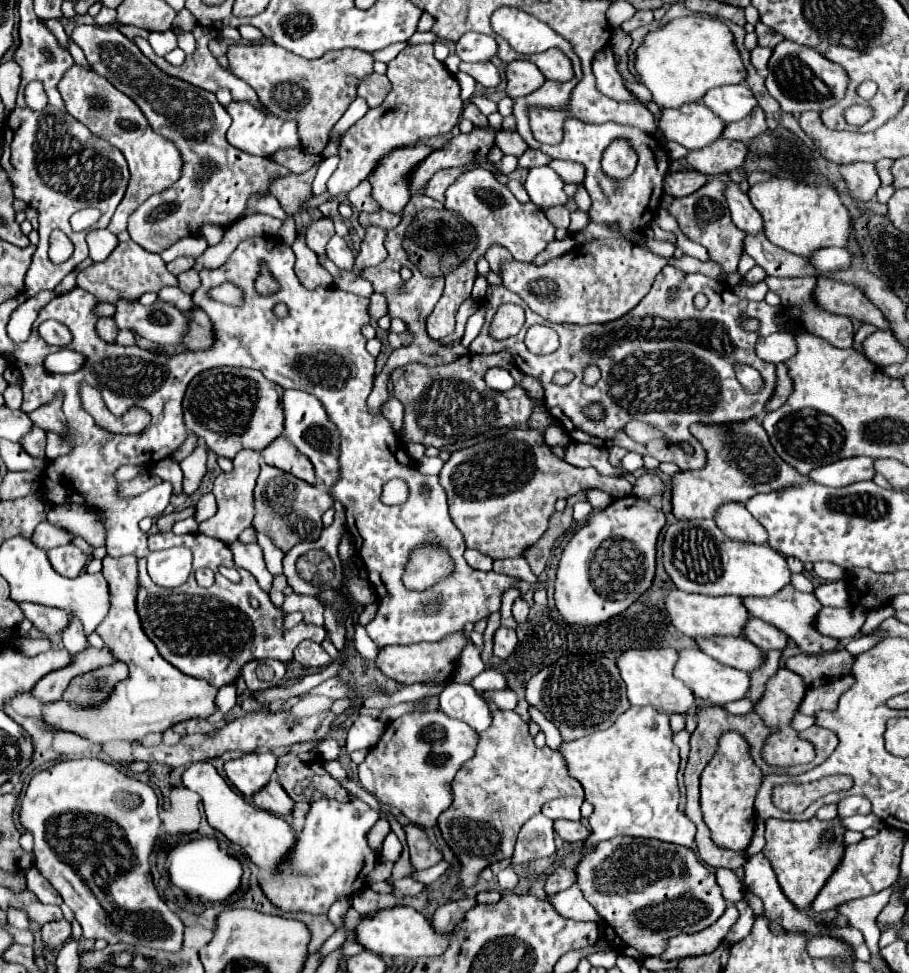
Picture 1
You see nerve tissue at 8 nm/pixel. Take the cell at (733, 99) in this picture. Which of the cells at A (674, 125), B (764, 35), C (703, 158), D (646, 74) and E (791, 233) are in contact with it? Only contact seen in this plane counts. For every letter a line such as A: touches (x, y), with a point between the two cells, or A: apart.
A: touches (713, 111)
B: apart
C: apart
D: touches (721, 85)
E: apart

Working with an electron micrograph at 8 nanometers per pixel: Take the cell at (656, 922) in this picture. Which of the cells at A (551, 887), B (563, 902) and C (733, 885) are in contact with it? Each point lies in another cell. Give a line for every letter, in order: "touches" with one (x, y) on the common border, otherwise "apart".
A: touches (576, 875)
B: touches (588, 902)
C: touches (720, 887)

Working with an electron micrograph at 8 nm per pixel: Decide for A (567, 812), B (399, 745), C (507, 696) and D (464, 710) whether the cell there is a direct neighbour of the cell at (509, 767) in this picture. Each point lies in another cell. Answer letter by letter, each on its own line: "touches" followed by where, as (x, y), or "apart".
A: touches (559, 797)
B: touches (454, 777)
C: touches (499, 707)
D: touches (491, 719)

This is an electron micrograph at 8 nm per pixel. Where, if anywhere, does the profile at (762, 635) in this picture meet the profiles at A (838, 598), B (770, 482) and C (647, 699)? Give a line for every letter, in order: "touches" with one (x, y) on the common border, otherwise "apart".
A: apart
B: apart
C: apart

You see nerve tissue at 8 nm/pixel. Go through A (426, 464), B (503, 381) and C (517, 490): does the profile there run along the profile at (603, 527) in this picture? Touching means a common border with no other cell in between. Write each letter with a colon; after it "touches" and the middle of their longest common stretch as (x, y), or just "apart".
A: apart
B: apart
C: touches (622, 497)

